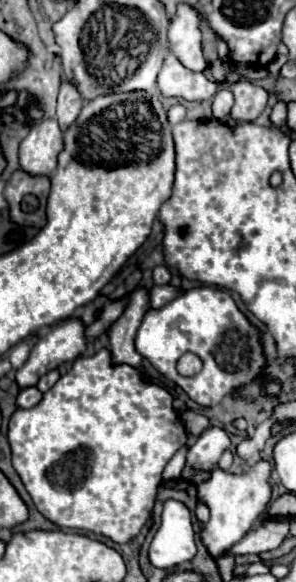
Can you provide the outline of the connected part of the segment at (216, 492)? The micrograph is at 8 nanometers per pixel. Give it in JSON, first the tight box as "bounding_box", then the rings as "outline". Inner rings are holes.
{"bounding_box":[197,460,271,558],"outline":[[[259,460],[251,466],[247,474],[229,474],[221,468],[213,468],[211,474],[213,474],[211,480],[203,482],[203,486],[197,486],[201,500],[211,510],[209,522],[203,524],[201,528],[201,540],[207,552],[213,558],[219,558],[219,554],[235,546],[253,528],[253,524],[265,514],[271,502],[271,486],[269,486],[271,464],[265,460]]]}

